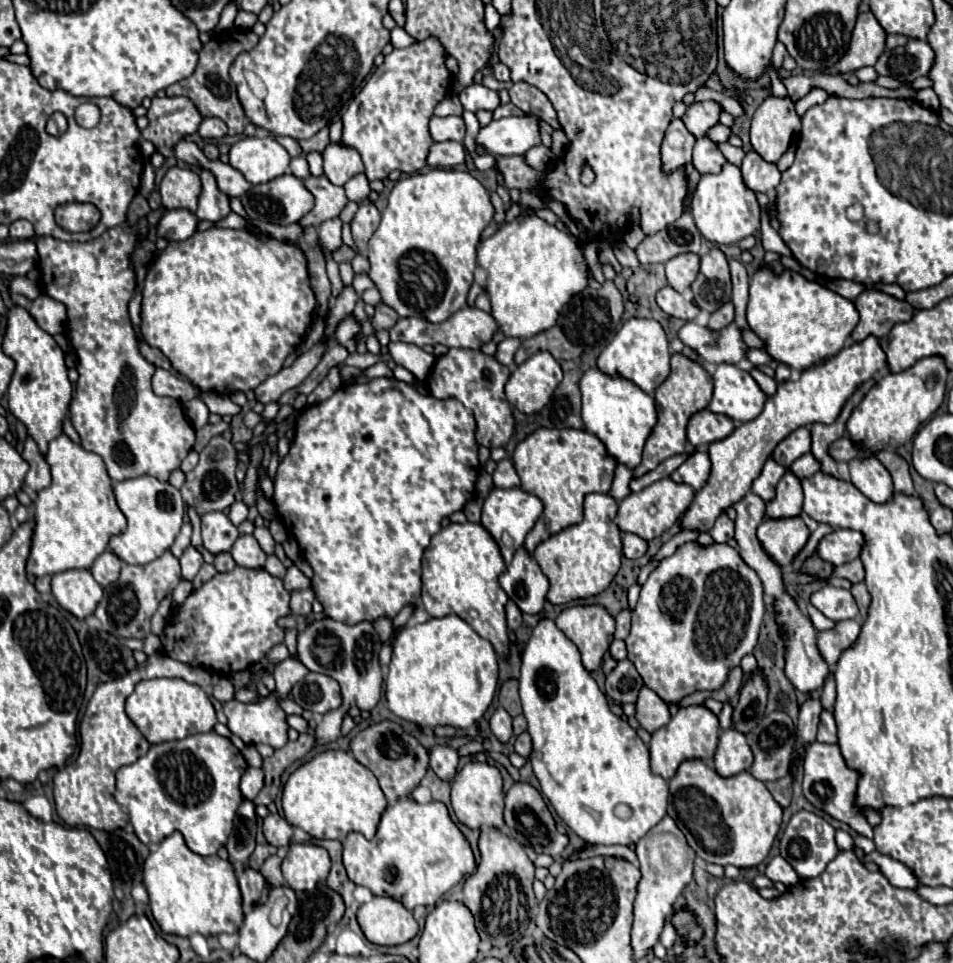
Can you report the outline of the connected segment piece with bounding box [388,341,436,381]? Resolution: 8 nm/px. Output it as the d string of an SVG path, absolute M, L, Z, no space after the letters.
M388 343L388 351L392 355L392 359L396 361L396 365L402 365L404 369L408 369L414 377L418 377L420 381L426 379L428 371L432 369L436 357L422 351L418 345L412 345L412 343Z

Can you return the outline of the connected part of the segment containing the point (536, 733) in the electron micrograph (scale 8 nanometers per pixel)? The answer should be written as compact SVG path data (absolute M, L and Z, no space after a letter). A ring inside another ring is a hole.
M540 619L524 647L520 669L520 699L534 743L530 755L534 775L558 817L580 839L592 845L632 845L666 815L668 783L660 775L652 773L648 747L624 719L610 711L606 695L600 691L590 673L584 671L576 645L554 625L552 619ZM618 803L632 807L630 819L618 819L614 815L614 807ZM582 805L594 809L598 819L584 811Z

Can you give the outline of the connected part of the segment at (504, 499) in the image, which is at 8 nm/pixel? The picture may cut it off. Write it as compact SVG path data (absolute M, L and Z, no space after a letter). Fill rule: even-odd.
M512 487L512 489L492 489L492 493L488 495L488 499L484 501L484 509L482 509L482 527L492 535L492 539L498 543L500 553L504 557L504 563L508 565L516 553L516 549L524 543L528 531L534 527L534 523L538 521L538 517L542 515L542 501L526 491L522 491L520 487ZM502 533L508 533L514 539L514 547L504 547L502 545Z

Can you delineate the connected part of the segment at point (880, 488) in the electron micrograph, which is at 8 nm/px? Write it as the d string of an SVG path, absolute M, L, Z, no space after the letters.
M856 457L848 463L850 481L874 503L884 503L892 497L894 487L890 473L876 457Z

